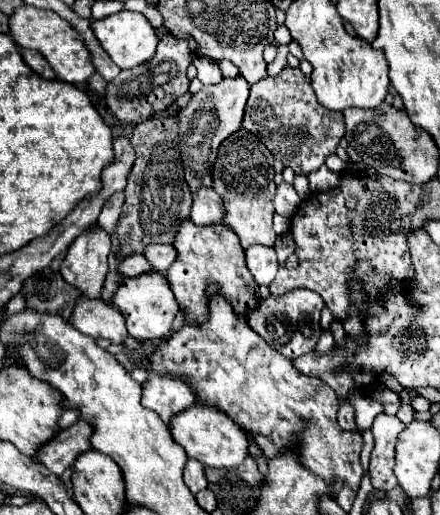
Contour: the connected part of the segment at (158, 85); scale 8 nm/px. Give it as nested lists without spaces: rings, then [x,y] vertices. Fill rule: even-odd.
[[[166,33],[160,37],[156,55],[134,67],[134,69],[124,69],[106,85],[106,105],[118,117],[122,123],[138,125],[142,121],[152,119],[156,113],[168,109],[174,105],[174,101],[188,91],[188,77],[186,69],[192,63],[192,53],[190,47],[184,39],[176,39],[174,35]]]

